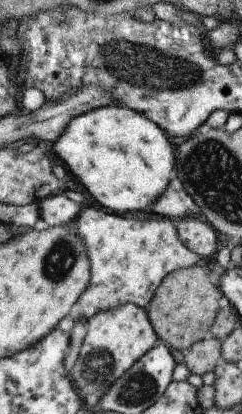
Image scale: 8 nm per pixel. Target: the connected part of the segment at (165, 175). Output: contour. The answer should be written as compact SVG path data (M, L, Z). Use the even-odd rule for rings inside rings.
M115 104L102 105L102 107L96 107L92 111L86 111L86 113L80 113L78 117L70 119L70 121L64 127L64 133L60 135L60 139L53 143L55 149L56 158L61 164L73 174L74 179L80 182L80 186L86 189L94 199L96 199L106 209L111 210L114 213L134 213L134 211L144 211L148 213L155 213L152 209L152 205L164 195L164 191L168 191L168 187L172 183L172 177L177 176L176 173L176 154L174 149L173 138L171 138L167 132L165 132L156 121L152 121L150 117L134 109L128 109L128 107L122 107Z

